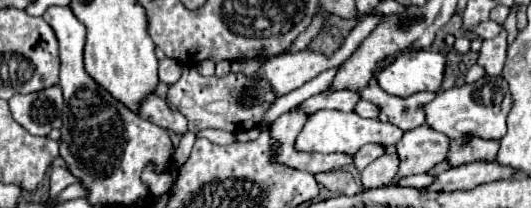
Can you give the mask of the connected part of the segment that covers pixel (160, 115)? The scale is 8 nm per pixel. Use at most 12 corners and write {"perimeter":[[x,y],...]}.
{"perimeter":[[149,95],[141,117],[183,135],[187,119],[167,101]]}

